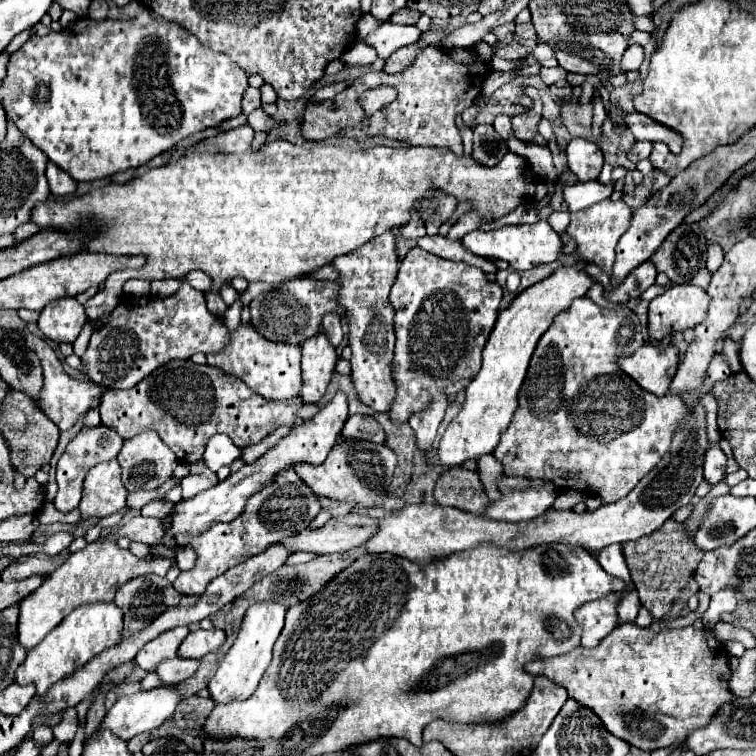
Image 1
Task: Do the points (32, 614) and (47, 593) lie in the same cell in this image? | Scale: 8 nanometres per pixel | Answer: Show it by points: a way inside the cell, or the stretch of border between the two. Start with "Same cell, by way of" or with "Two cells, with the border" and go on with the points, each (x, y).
Same cell, by way of (44, 605)

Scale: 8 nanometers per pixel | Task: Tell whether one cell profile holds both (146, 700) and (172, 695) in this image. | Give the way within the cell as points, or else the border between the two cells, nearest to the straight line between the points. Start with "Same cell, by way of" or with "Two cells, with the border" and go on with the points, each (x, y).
Same cell, by way of (159, 703)

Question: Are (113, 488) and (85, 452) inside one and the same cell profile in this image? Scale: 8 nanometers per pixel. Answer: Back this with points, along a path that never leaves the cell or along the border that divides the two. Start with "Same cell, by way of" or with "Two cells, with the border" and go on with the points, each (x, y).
Two cells, with the border (78, 509), (79, 503), (81, 502), (82, 488), (87, 473), (95, 465), (98, 465), (99, 463), (109, 462), (113, 459), (116, 459)

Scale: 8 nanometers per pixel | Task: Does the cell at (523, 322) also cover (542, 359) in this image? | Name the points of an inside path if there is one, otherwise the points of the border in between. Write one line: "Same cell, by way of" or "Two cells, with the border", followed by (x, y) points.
Two cells, with the border (517, 408), (521, 385), (525, 380), (531, 357), (539, 339), (547, 332), (555, 317), (569, 310), (574, 301)

